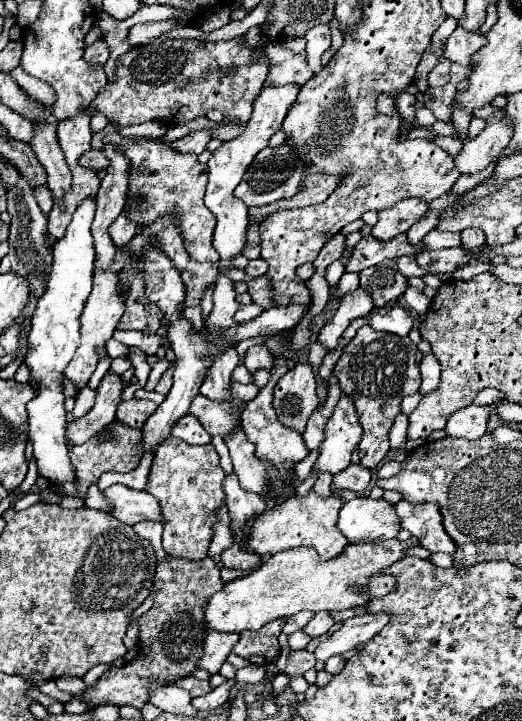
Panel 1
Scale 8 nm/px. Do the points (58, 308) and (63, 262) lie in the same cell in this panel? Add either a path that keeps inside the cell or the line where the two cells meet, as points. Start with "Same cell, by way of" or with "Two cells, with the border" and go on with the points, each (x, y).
Same cell, by way of (63, 285)

